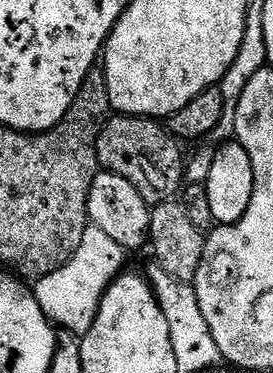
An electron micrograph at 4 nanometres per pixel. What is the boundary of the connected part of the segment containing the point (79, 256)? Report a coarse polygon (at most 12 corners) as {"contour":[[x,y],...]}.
{"contour":[[87,226],[32,291],[51,324],[85,336],[124,249]]}

